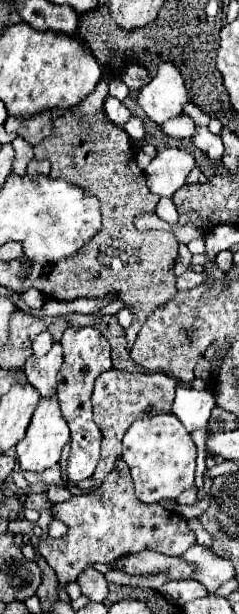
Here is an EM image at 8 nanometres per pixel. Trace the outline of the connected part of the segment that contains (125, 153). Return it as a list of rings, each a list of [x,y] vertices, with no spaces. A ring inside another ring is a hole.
[[[101,79],[93,93],[81,99],[81,103],[69,109],[53,109],[53,135],[35,145],[35,157],[51,161],[51,179],[69,179],[81,185],[87,193],[99,197],[103,213],[101,231],[77,255],[49,267],[49,271],[45,271],[35,281],[35,287],[43,295],[57,301],[103,299],[110,292],[115,293],[135,311],[135,321],[127,329],[127,341],[131,347],[145,323],[145,317],[149,317],[157,307],[171,301],[177,293],[173,275],[177,241],[173,233],[141,233],[133,225],[137,213],[155,211],[159,195],[153,195],[149,191],[145,175],[137,167],[135,155],[131,151],[129,135],[107,119],[103,109],[107,91],[107,81]]]

